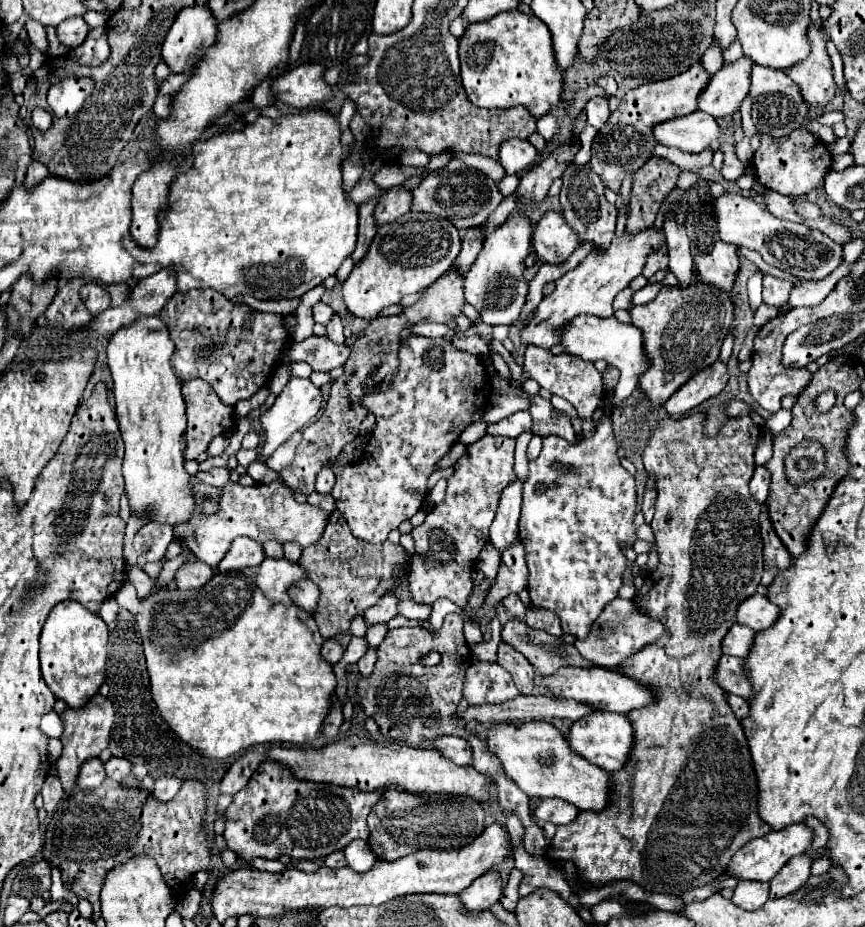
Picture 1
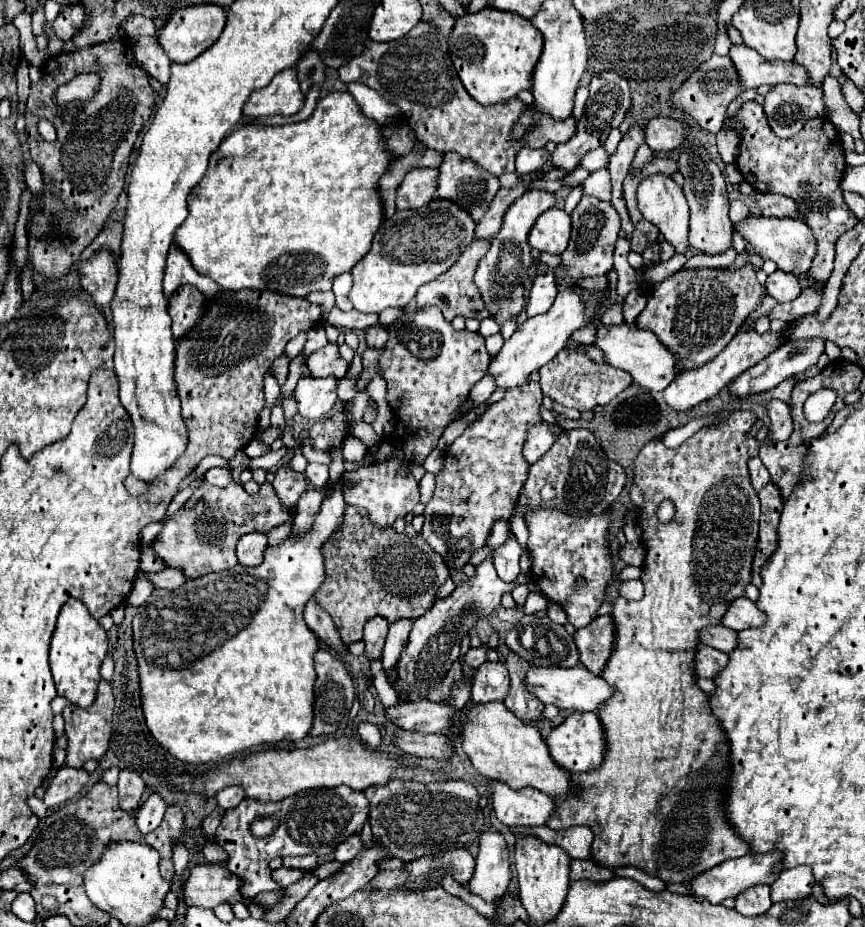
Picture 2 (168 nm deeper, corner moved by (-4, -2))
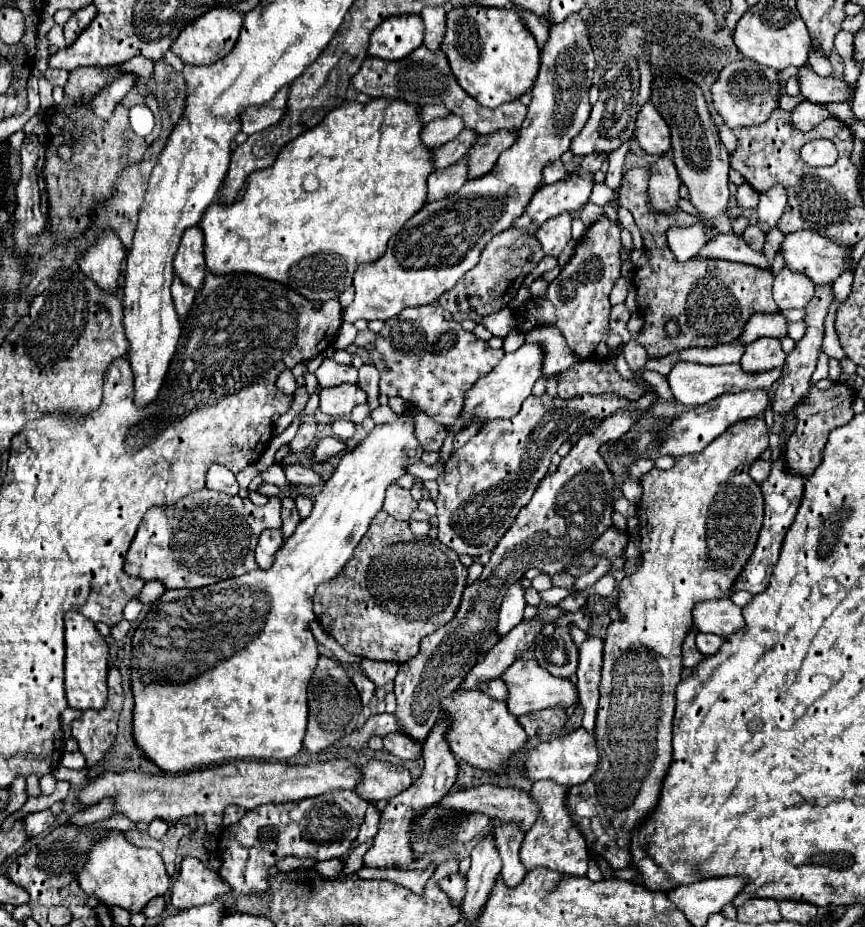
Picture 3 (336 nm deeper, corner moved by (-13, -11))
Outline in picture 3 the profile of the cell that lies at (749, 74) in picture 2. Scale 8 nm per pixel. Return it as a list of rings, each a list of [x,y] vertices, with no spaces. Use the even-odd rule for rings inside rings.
[[[807,64],[799,68],[799,74],[795,76],[799,82],[799,92],[803,98],[809,102],[847,102],[849,100],[849,90],[847,84],[839,78],[823,78],[813,72],[813,68]]]

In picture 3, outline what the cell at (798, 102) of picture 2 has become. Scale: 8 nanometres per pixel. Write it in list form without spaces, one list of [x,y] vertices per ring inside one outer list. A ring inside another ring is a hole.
[[[801,102],[791,110],[791,126],[799,132],[811,132],[817,124],[829,118],[829,112],[821,104],[813,102]]]

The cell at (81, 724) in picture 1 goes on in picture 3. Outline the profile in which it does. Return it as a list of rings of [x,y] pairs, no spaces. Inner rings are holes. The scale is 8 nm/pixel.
[[[117,666],[109,670],[109,700],[101,710],[85,710],[81,718],[77,718],[73,728],[73,738],[79,744],[81,754],[87,760],[87,766],[95,766],[115,744],[117,734],[117,718],[123,706],[123,688],[121,674]]]

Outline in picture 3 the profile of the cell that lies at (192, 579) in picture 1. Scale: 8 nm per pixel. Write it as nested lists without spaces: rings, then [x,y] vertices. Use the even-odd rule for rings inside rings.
[[[149,580],[149,582],[145,582],[145,586],[143,586],[143,590],[141,590],[141,594],[139,594],[137,598],[139,598],[141,602],[145,602],[145,604],[153,604],[163,592],[165,592],[163,582]]]

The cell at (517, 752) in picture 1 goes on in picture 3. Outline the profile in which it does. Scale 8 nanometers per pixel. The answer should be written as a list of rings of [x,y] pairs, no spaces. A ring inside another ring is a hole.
[[[455,690],[451,696],[443,700],[443,710],[447,710],[453,718],[451,730],[447,734],[451,752],[455,752],[457,758],[465,760],[473,768],[491,774],[503,774],[505,772],[503,760],[513,758],[527,742],[527,734],[523,726],[507,710],[507,704],[491,700],[479,690],[467,690],[467,692]]]

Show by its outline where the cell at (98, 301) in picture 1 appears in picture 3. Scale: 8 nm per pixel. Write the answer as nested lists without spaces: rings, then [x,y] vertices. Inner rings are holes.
[[[105,232],[99,242],[85,252],[79,260],[79,268],[87,274],[101,290],[115,292],[119,290],[119,280],[123,272],[125,246],[113,232]]]

